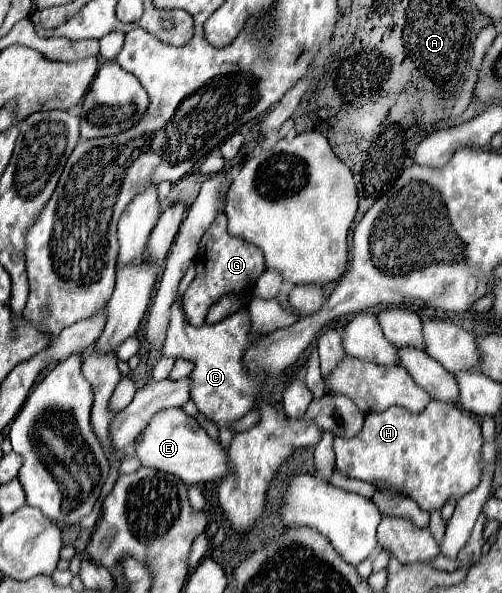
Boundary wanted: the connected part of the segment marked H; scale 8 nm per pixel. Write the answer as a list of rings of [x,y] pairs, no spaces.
[[[436,399],[420,413],[410,413],[404,407],[370,413],[356,437],[334,439],[336,469],[342,475],[366,483],[382,481],[414,499],[426,513],[440,511],[446,501],[458,501],[478,487],[484,471],[482,445],[478,421],[456,405]]]

